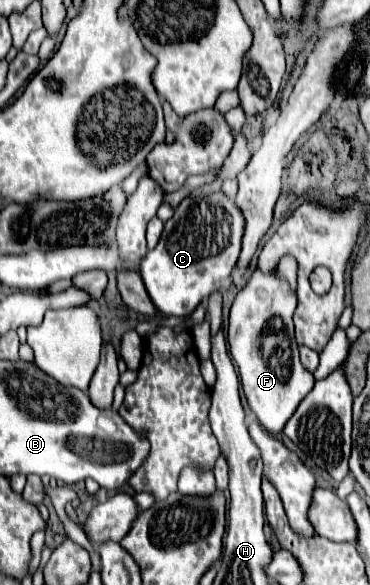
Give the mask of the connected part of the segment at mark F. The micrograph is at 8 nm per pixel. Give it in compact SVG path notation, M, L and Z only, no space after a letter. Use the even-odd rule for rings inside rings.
M280 259L278 271L274 271L274 275L266 275L256 269L252 279L238 293L238 297L234 299L232 309L230 309L230 327L228 327L230 355L238 367L242 391L246 395L246 401L248 401L252 413L258 417L262 427L272 435L282 433L286 421L294 415L298 403L314 387L314 375L302 367L298 351L296 351L298 347L294 343L294 325L292 325L292 315L294 315L294 307L296 307L294 287L296 287L294 259ZM274 317L280 317L284 325L274 323ZM260 335L262 337L264 335L278 337L276 341L278 343L284 341L284 347L262 349Z

